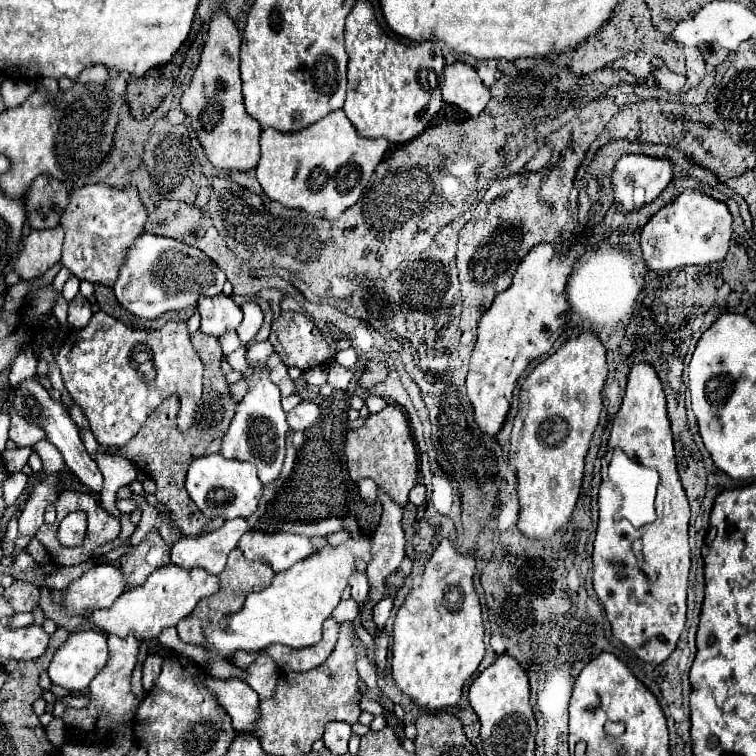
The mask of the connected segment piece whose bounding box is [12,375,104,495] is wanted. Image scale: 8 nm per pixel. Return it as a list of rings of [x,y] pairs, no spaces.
[[[36,375],[20,381],[18,385],[12,387],[12,391],[14,391],[12,405],[14,405],[16,413],[22,415],[26,421],[32,421],[32,423],[38,423],[40,427],[44,427],[46,439],[60,449],[60,453],[64,455],[64,461],[66,461],[66,465],[72,469],[72,473],[74,473],[92,493],[100,495],[100,493],[102,493],[102,481],[104,481],[104,479],[102,479],[102,473],[100,473],[96,461],[88,455],[88,451],[86,451],[86,447],[84,447],[84,443],[82,443],[82,439],[80,439],[80,435],[78,435],[78,427],[76,427],[76,423],[72,421],[72,417],[68,415],[68,411],[62,407],[62,403],[56,403],[56,401],[50,399],[48,391],[42,387],[42,383],[38,381]]]

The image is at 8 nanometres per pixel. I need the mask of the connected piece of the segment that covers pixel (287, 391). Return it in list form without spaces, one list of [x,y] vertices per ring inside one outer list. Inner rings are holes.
[[[276,351],[268,357],[266,367],[268,367],[268,373],[270,373],[272,383],[276,383],[276,385],[280,387],[282,397],[288,397],[288,395],[296,393],[296,391],[294,391],[294,383],[292,383],[292,379],[288,377],[288,369],[286,369],[286,365],[282,363],[282,359],[280,359],[280,355],[278,355]]]

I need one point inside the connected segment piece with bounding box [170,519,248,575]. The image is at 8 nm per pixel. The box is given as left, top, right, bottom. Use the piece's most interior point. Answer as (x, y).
(209, 550)

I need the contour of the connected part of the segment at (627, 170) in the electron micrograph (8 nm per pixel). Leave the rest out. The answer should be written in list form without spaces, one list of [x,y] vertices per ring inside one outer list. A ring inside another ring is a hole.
[[[624,155],[614,169],[614,201],[626,211],[654,201],[672,181],[672,161],[666,157]]]

